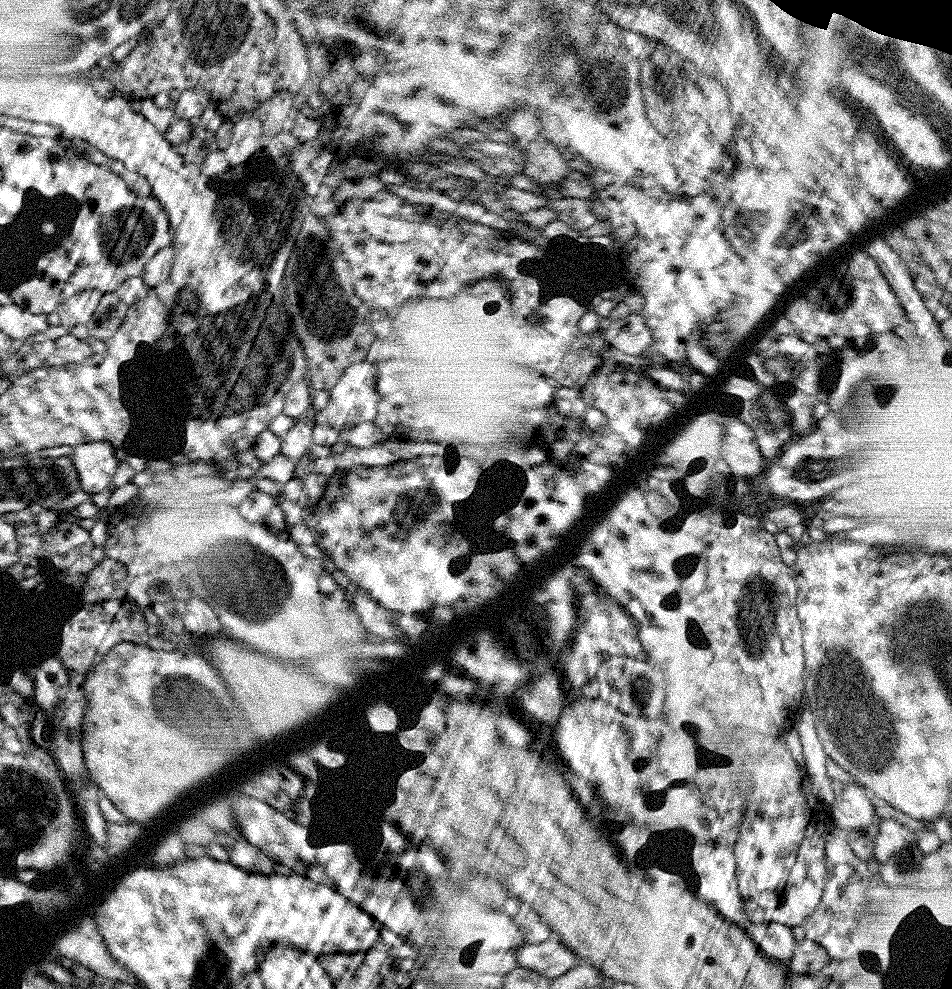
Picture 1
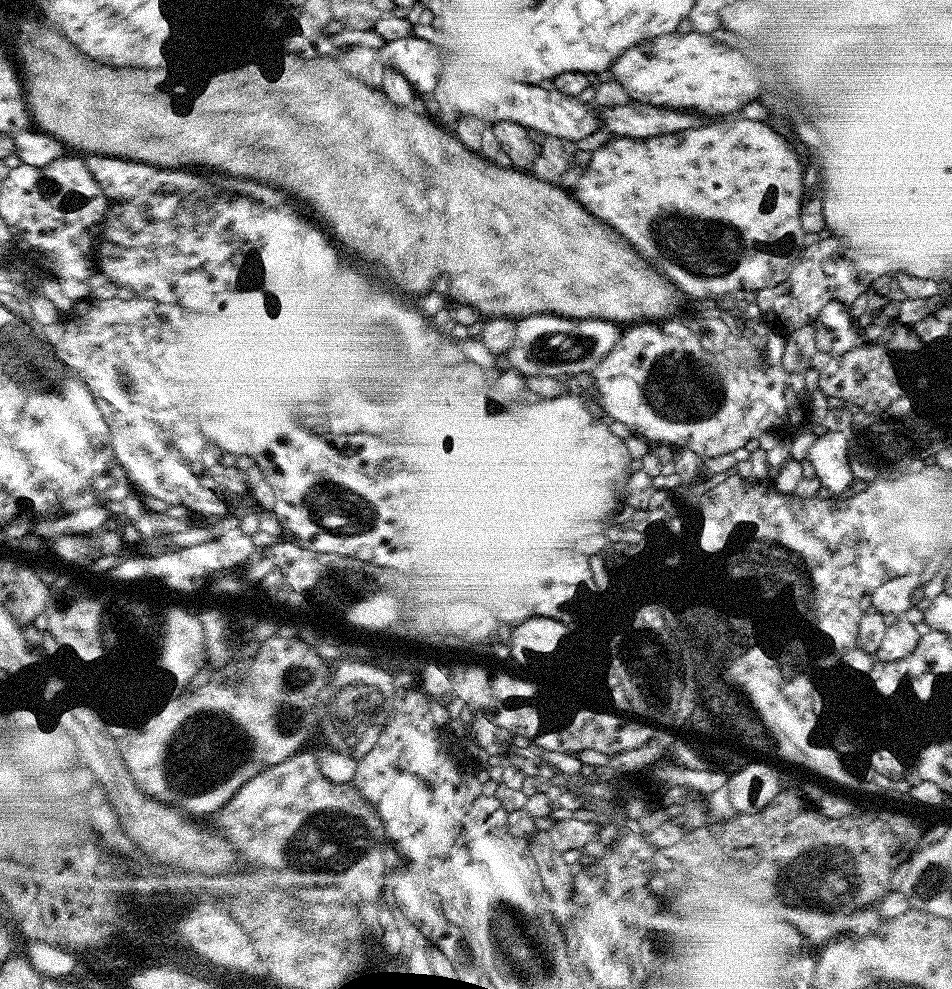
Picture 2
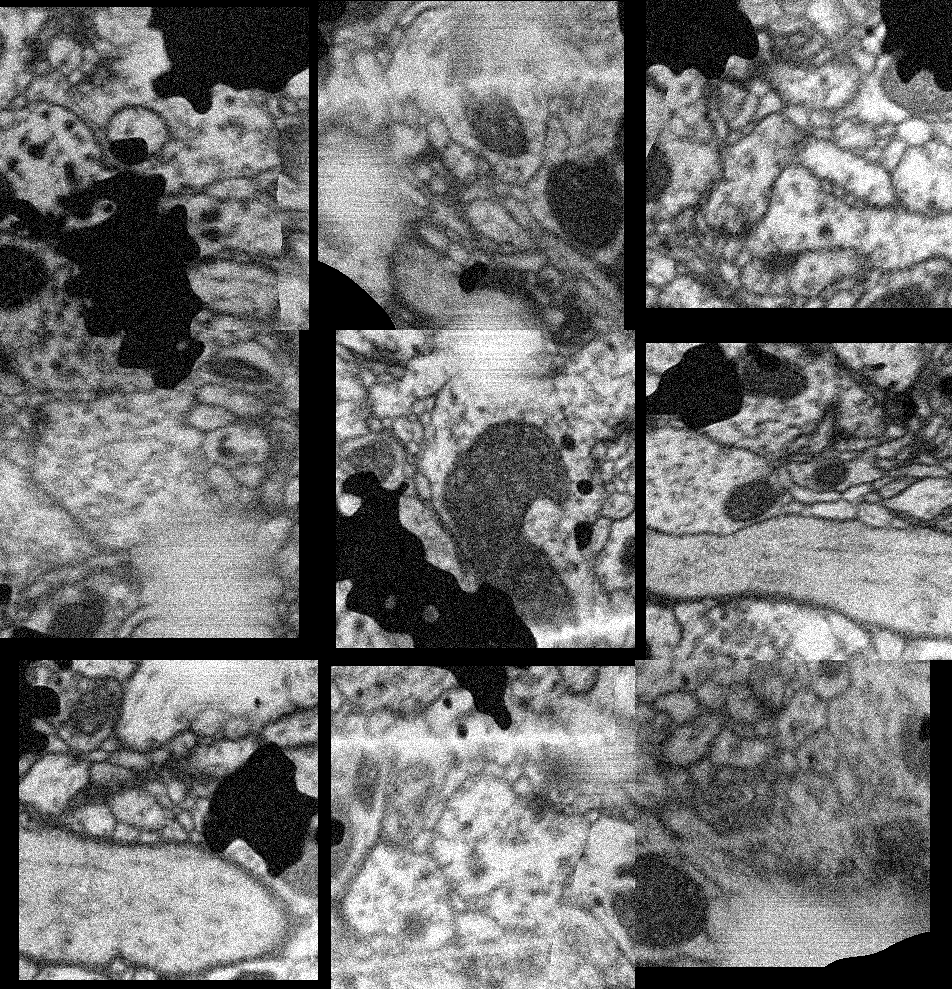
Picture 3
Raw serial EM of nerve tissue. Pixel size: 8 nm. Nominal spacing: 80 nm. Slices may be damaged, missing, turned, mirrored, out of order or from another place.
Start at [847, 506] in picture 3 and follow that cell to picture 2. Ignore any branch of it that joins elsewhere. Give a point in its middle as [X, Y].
[363, 63]

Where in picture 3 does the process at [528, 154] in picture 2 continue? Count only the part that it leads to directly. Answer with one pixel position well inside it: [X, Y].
[137, 807]

